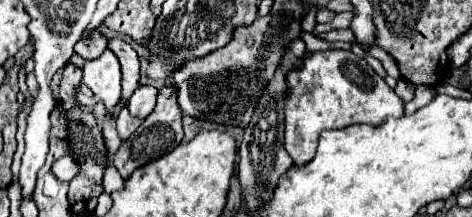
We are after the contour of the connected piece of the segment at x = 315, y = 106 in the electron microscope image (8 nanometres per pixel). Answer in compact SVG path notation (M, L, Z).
M319 51L303 59L299 71L287 77L289 93L285 101L285 149L293 157L293 165L301 167L311 161L317 149L319 133L325 129L341 129L355 123L381 125L387 117L401 117L403 99L369 67L369 63L351 51Z

